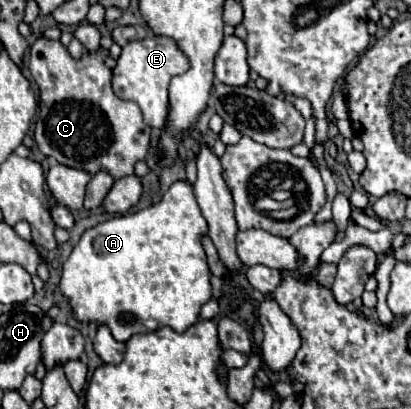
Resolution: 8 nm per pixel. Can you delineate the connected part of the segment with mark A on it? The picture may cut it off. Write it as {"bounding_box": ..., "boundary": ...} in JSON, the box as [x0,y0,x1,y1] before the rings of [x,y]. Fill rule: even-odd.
{"bounding_box":[61,180,211,342],"boundary":[[[177,180],[161,198],[161,202],[149,206],[149,208],[143,208],[139,212],[133,212],[133,214],[127,214],[127,216],[117,216],[117,218],[111,218],[107,222],[101,222],[89,230],[85,230],[85,234],[81,236],[79,244],[73,248],[69,260],[65,262],[65,268],[63,268],[63,276],[61,276],[61,292],[71,300],[71,306],[73,306],[73,312],[75,312],[75,318],[81,320],[81,322],[93,322],[97,320],[99,324],[107,324],[113,332],[113,338],[119,340],[119,342],[127,342],[133,334],[143,334],[143,332],[153,332],[161,326],[171,326],[175,332],[185,332],[189,326],[193,326],[197,320],[199,320],[199,310],[205,302],[211,300],[211,270],[207,266],[207,256],[205,256],[205,250],[203,250],[203,244],[201,244],[201,238],[207,234],[207,222],[205,218],[201,216],[201,210],[195,202],[195,196],[193,196],[193,186],[189,182],[181,182]]]}

